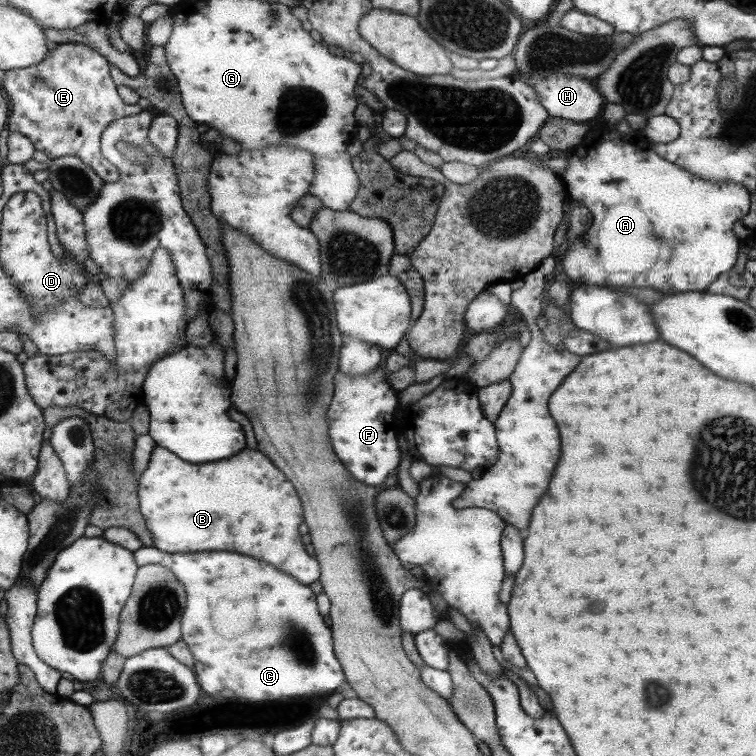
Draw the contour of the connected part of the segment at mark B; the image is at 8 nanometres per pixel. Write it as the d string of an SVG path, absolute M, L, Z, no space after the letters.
M156 446L148 468L139 477L141 513L152 532L154 546L170 554L226 550L262 558L278 570L293 575L298 582L310 586L321 576L316 556L312 558L302 544L298 526L304 522L302 501L294 485L282 474L269 457L252 448L241 450L233 457L211 463L192 464L164 447Z

